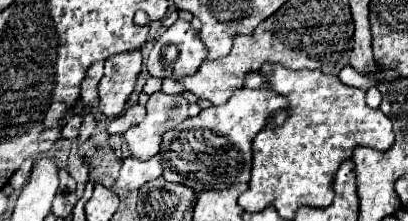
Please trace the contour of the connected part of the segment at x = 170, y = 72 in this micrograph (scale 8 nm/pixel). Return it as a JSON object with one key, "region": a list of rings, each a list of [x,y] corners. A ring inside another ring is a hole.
{"region":[[[177,19],[153,45],[147,71],[153,77],[181,79],[197,73],[197,67],[207,59],[207,47],[203,45],[199,31],[191,23]],[[171,47],[177,49],[177,55],[171,53]]]}

